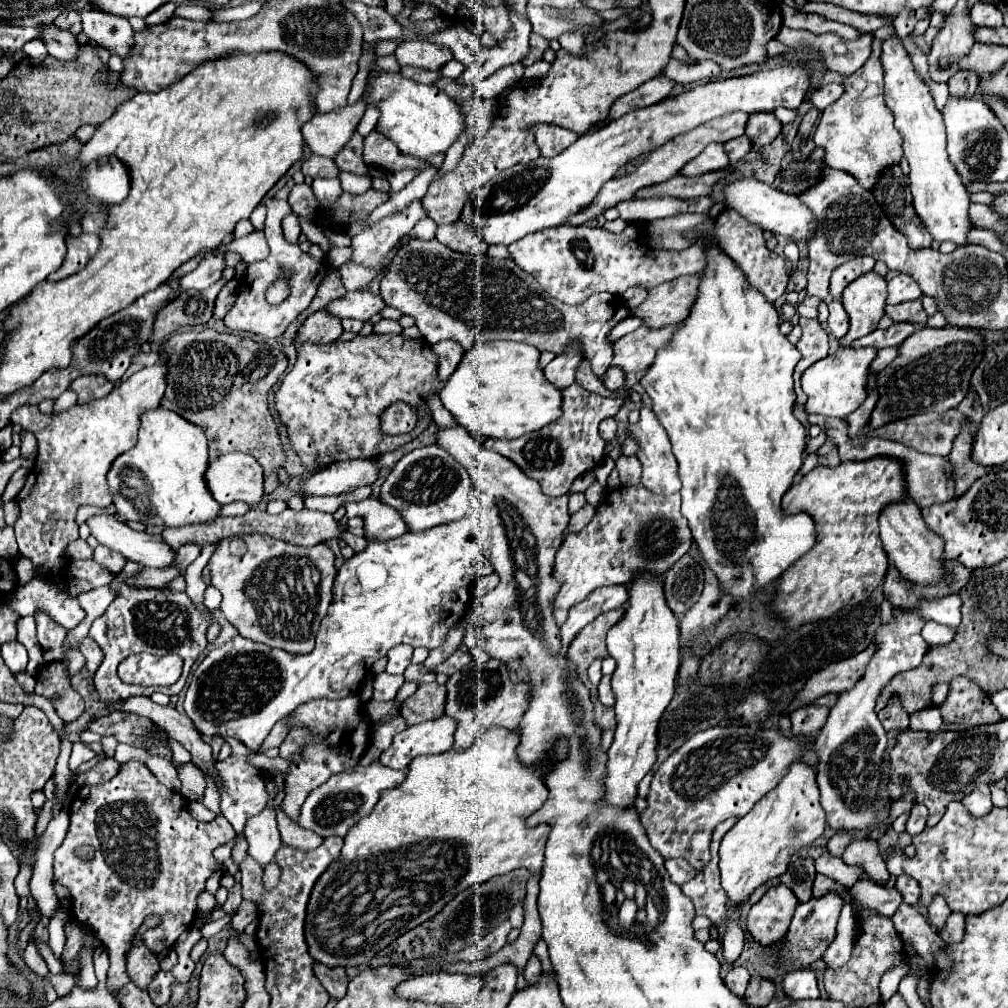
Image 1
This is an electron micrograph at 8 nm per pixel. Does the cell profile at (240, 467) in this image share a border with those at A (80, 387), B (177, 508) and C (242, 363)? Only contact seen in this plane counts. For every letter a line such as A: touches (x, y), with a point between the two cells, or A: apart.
A: apart
B: touches (207, 485)
C: touches (249, 455)

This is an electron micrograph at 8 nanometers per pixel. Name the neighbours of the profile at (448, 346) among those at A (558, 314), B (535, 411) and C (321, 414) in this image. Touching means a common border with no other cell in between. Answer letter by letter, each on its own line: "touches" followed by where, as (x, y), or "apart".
A: touches (450, 339)
B: touches (455, 368)
C: touches (437, 364)

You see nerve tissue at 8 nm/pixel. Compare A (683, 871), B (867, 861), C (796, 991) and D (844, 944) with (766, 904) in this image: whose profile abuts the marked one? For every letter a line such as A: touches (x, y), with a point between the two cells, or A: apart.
A: apart
B: apart
C: apart
D: apart

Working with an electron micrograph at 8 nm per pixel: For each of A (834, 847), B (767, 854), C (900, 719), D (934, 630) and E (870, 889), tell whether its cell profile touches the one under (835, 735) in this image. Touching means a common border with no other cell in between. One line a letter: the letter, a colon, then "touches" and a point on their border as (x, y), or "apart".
A: touches (843, 830)
B: touches (820, 799)
C: touches (881, 722)
D: touches (936, 622)
E: apart

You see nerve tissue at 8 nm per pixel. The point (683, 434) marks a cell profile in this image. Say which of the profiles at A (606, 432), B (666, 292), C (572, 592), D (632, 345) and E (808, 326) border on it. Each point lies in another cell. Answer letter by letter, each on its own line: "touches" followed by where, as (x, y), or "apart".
A: apart
B: touches (694, 301)
C: touches (685, 517)
D: touches (660, 349)
E: touches (793, 372)

